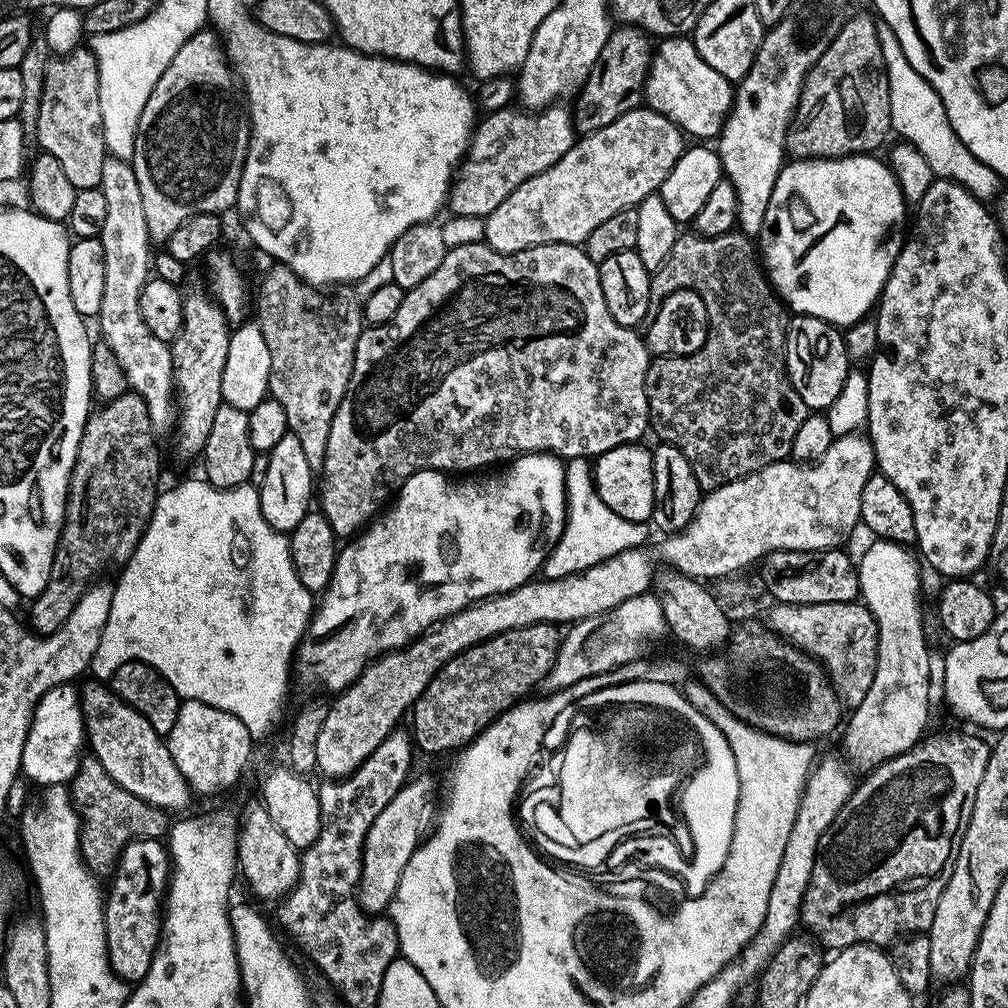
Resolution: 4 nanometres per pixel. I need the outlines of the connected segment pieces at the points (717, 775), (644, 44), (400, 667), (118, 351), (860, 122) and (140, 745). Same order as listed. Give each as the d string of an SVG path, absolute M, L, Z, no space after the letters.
M659 679L630 682L628 685L632 688L632 698L673 705L676 711L684 712L692 719L700 734L704 736L709 765L692 781L692 788L688 788L688 796L684 796L684 812L688 812L688 824L692 824L692 835L696 837L696 864L708 864L708 868L721 868L730 848L738 806L738 770L734 766L734 754L722 730L718 730L718 726L714 726L714 722L706 719L701 712L694 710L694 706L684 697L679 687Z
M616 26L608 37L598 62L588 69L588 76L575 95L576 104L572 108L572 119L576 121L577 133L587 134L610 126L622 114L641 107L644 98L644 83L648 77L648 63L652 60L654 44L643 28Z
M643 547L627 548L602 563L590 566L581 572L575 572L562 578L546 580L533 578L527 584L518 586L509 592L503 592L501 596L488 596L476 604L463 608L460 612L453 612L422 636L417 636L412 643L396 652L387 652L385 656L379 656L372 661L359 678L349 688L344 689L331 701L326 722L322 722L322 731L318 733L318 746L316 747L316 767L328 778L343 778L352 773L355 768L362 766L370 754L389 734L397 727L400 719L405 719L406 713L416 703L426 690L426 686L456 656L461 656L467 648L472 648L481 640L489 640L503 632L509 632L512 628L521 628L531 624L555 624L557 626L571 626L581 620L592 620L603 617L610 610L622 606L630 598L638 598L645 595L654 584L654 567L652 568L652 556L644 552Z
M115 158L105 159L104 183L100 185L102 194L106 194L106 223L102 225L102 250L106 254L106 286L102 293L102 306L98 323L103 343L114 350L114 358L122 366L122 370L128 379L131 391L136 392L146 402L148 413L152 419L153 429L171 429L174 424L174 381L172 379L172 350L165 341L154 338L150 334L150 326L142 322L142 310L140 309L140 295L150 279L148 267L152 264L152 248L154 241L148 236L146 230L146 213L142 206L142 190L138 190L138 178L134 178L134 170L127 160Z
M864 12L858 13L857 16L849 15L847 19L845 19L843 26L838 30L834 42L830 42L830 46L826 46L822 58L818 58L818 62L814 62L814 66L806 74L804 85L800 91L800 101L796 107L796 112L792 115L792 125L788 127L788 137L784 143L787 155L797 160L829 160L830 158L838 158L839 156L863 156L865 154L872 154L877 151L876 147L878 147L887 136L890 136L892 131L890 90L888 89L887 71L884 69L882 47L879 46L877 17L872 14L867 16Z
M91 682L82 688L80 709L84 715L84 734L91 755L122 786L122 790L130 790L138 798L155 808L162 808L169 814L180 812L194 799L186 778L174 766L174 758L170 758L167 743L156 733L154 726L138 714L138 710L122 702L104 682Z

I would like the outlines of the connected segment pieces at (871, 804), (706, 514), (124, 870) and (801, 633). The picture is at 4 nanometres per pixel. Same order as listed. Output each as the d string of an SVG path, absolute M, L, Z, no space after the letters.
M930 736L921 739L919 744L906 750L901 756L884 760L871 769L865 775L868 777L861 784L859 781L853 787L846 806L842 806L842 810L838 810L836 820L826 830L826 834L822 834L820 845L816 851L814 870L810 874L810 882L806 886L806 894L800 907L800 924L803 927L808 927L809 929L805 929L810 933L812 939L825 949L839 950L855 944L888 946L897 938L903 938L909 934L927 933L928 928L934 922L934 910L938 910L938 898L942 898L942 890L946 890L946 882L950 882L958 846L962 846L962 834L966 834L966 826L970 822L970 814L974 810L974 794L978 794L978 786L982 783L982 774L986 774L990 744L989 741L979 740L976 736Z
M853 434L849 436L837 436L832 441L830 450L826 450L826 454L822 454L820 460L811 462L797 462L791 458L780 460L776 464L766 466L757 472L746 474L742 478L738 478L729 484L723 484L717 488L711 489L701 499L698 510L694 514L694 518L688 523L681 532L674 532L663 537L664 541L660 544L660 556L665 560L669 569L678 571L684 576L689 576L691 580L701 582L709 582L708 580L716 580L715 582L723 581L725 578L735 577L736 572L740 572L743 568L748 568L755 565L757 562L764 559L769 552L826 552L829 548L840 548L843 545L843 540L855 530L856 524L861 523L860 518L860 503L862 502L862 486L866 486L866 482L874 474L876 468L876 455L872 449L872 441L864 434Z
M137 838L129 840L122 850L115 869L110 877L112 885L106 888L104 901L106 946L112 972L129 985L135 986L150 970L150 962L162 935L162 897L165 895L170 879L170 857L168 849L159 839Z
M826 602L825 604L777 604L771 605L766 626L788 643L802 652L807 652L813 660L820 661L828 674L832 687L845 705L855 706L866 698L870 690L870 682L874 682L876 669L876 651L878 650L878 634L876 620L863 602Z

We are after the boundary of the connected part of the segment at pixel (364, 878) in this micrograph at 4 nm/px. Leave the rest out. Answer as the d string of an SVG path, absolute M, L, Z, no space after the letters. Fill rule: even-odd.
M409 779L404 787L398 790L398 794L394 794L394 798L390 798L390 802L382 806L378 818L374 818L370 830L366 830L362 846L360 882L356 889L356 897L364 912L384 914L391 909L398 882L402 882L402 870L406 870L406 862L410 862L410 858L422 843L425 835L424 815L428 812L428 803L435 792L434 781Z

